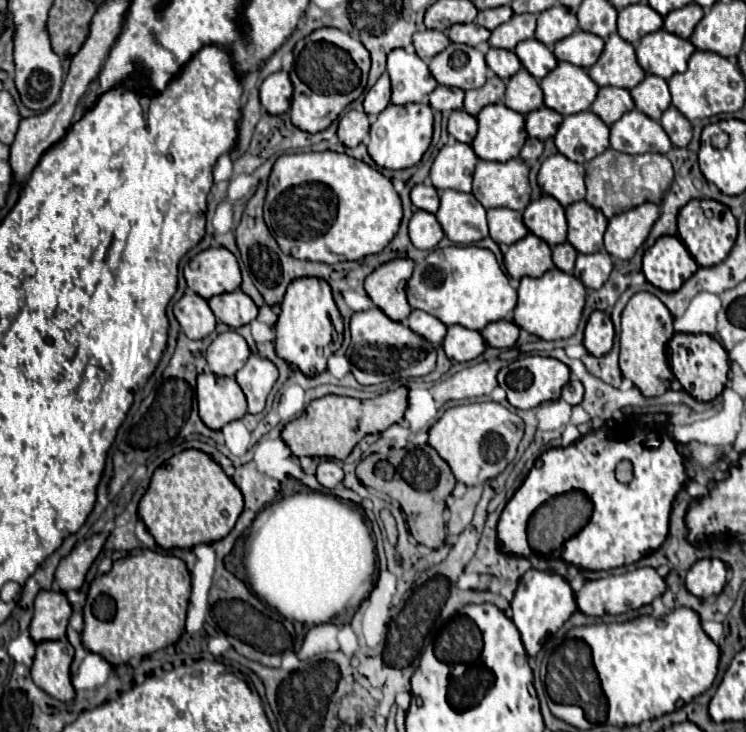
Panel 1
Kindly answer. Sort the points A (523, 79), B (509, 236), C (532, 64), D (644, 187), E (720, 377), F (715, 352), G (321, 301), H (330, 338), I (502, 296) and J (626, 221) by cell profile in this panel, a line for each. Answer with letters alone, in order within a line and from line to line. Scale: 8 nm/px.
A
B
C
D
E F
G H
I
J

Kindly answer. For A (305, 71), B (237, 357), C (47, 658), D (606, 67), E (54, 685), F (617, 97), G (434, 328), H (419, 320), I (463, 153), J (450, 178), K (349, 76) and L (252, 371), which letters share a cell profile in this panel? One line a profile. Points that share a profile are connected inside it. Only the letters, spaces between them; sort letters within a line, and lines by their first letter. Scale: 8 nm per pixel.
A K
B
C E
D
F
G H
I J
L

